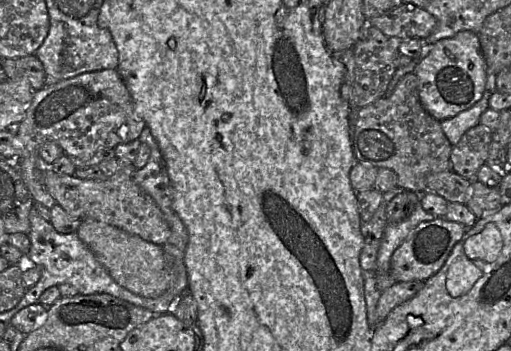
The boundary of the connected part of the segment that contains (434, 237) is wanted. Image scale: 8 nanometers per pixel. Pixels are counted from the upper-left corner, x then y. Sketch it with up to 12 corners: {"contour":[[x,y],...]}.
{"contour":[[421,222],[394,251],[397,282],[426,281],[469,228]]}

